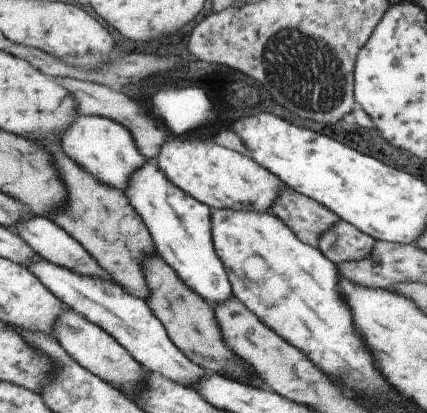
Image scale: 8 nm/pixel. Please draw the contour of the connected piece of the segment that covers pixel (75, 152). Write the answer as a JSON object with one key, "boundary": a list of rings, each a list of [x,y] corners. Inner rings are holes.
{"boundary":[[[79,114],[76,122],[68,128],[63,136],[62,143],[66,152],[70,154],[92,176],[100,178],[104,184],[110,184],[114,188],[120,188],[126,193],[132,174],[138,172],[148,162],[145,153],[138,148],[133,133],[126,125],[104,116],[88,116]]]}

